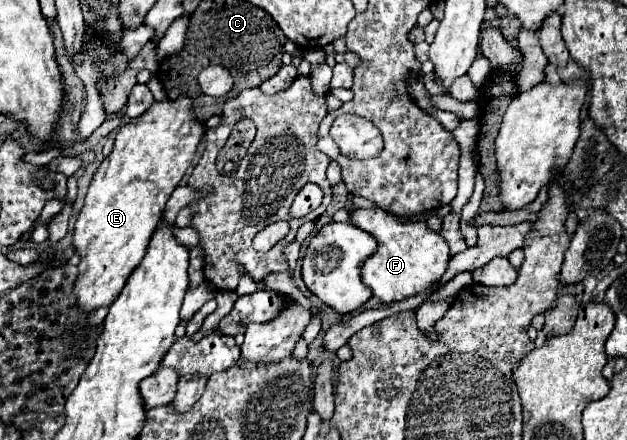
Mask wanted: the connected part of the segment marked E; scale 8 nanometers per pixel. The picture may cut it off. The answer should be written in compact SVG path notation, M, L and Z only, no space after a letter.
M184 96L178 100L154 102L152 108L144 112L140 118L134 118L118 128L114 148L94 172L92 182L88 186L88 194L84 198L84 206L78 212L78 218L74 224L72 246L74 246L74 252L80 256L80 264L78 264L78 276L72 292L78 298L76 306L86 316L94 314L102 306L110 306L114 302L114 296L118 296L118 292L122 290L126 276L130 276L130 272L146 256L148 242L154 234L156 224L162 218L164 206L170 194L174 192L174 188L180 184L184 172L188 170L202 134L204 134L204 124L196 120L192 112L192 102L190 98L184 98Z

